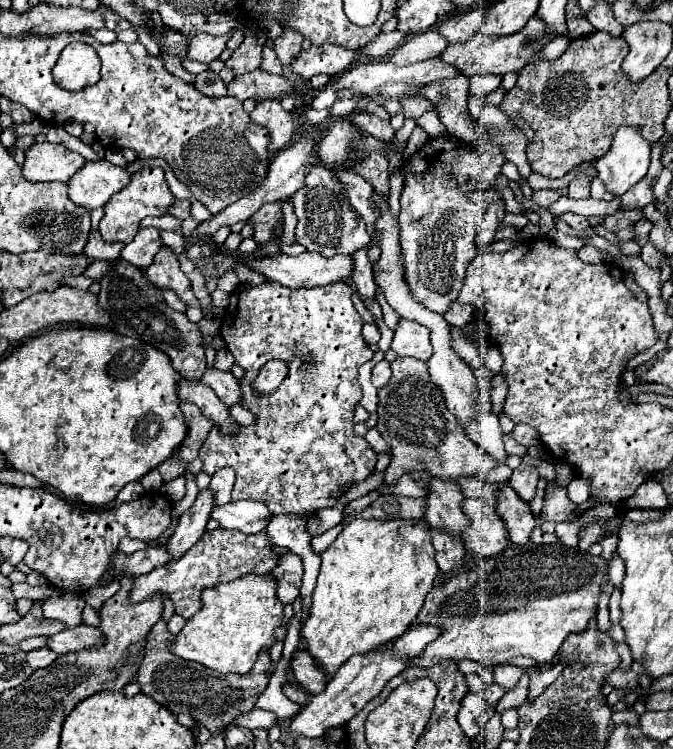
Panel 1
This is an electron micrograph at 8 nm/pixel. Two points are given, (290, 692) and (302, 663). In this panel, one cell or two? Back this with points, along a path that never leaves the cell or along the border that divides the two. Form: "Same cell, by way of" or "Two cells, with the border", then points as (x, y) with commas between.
Two cells, with the border (292, 681), (296, 683), (296, 685), (303, 687), (303, 690), (305, 690), (305, 692), (308, 692), (309, 696)

